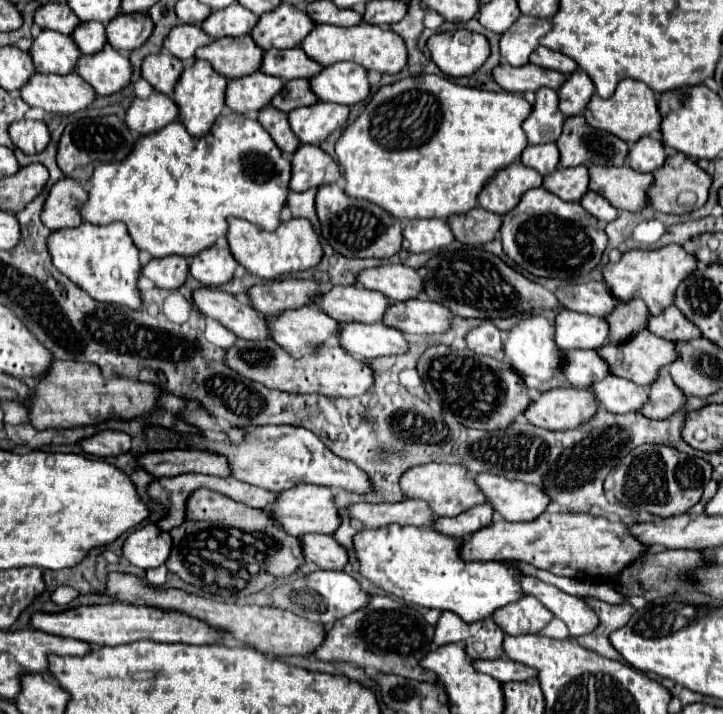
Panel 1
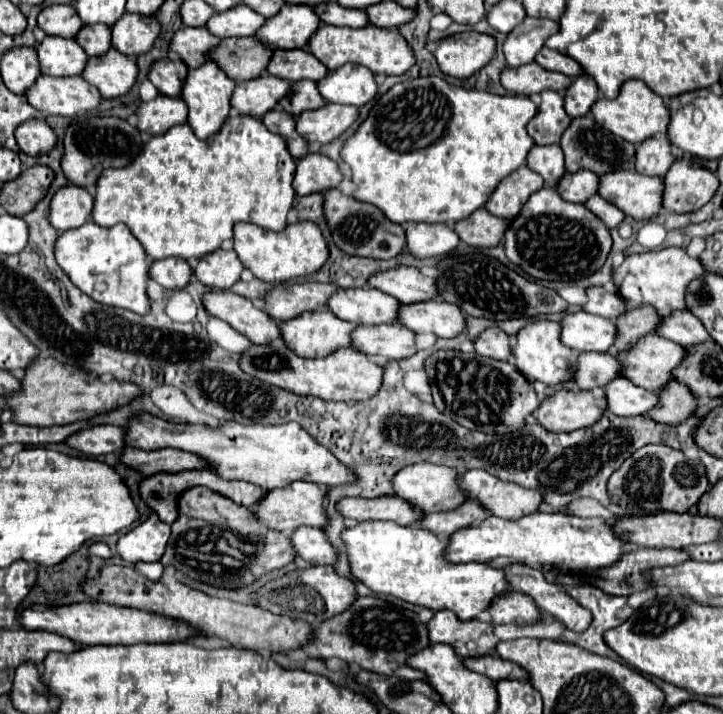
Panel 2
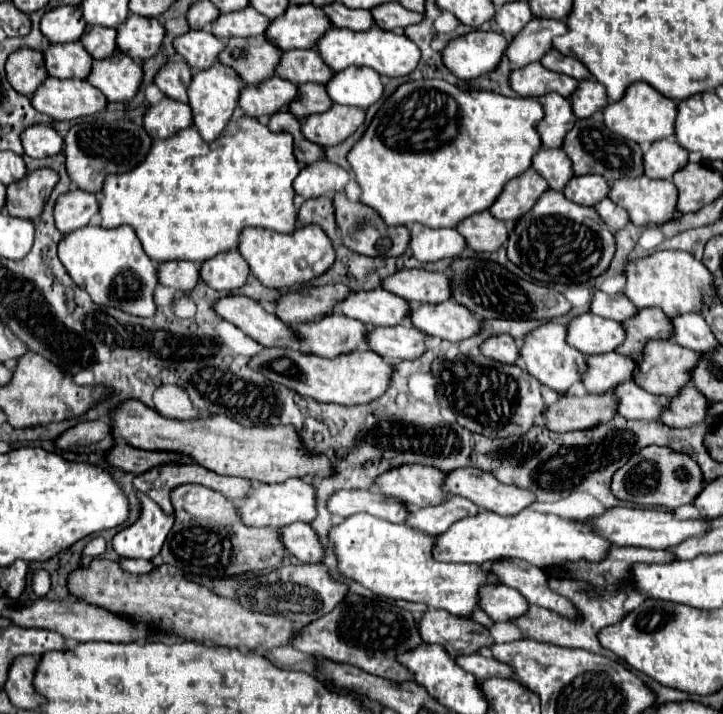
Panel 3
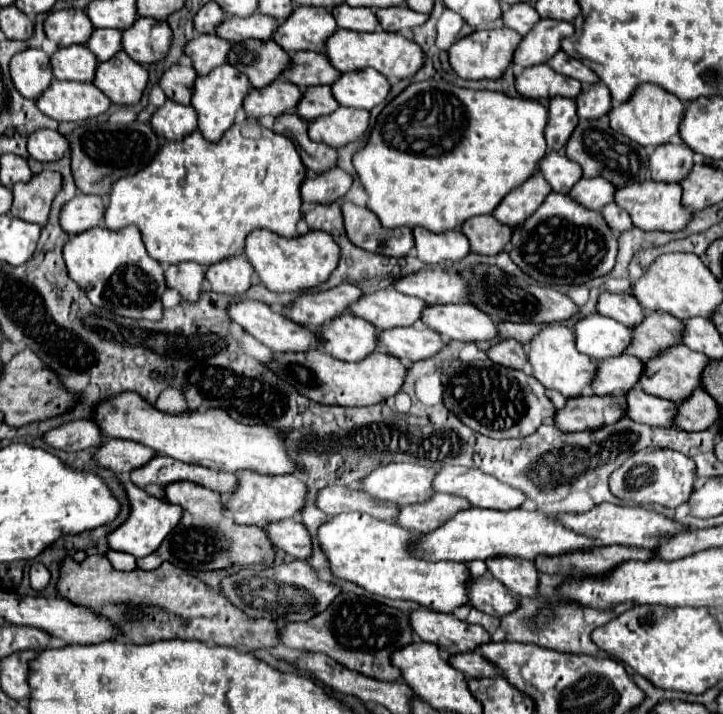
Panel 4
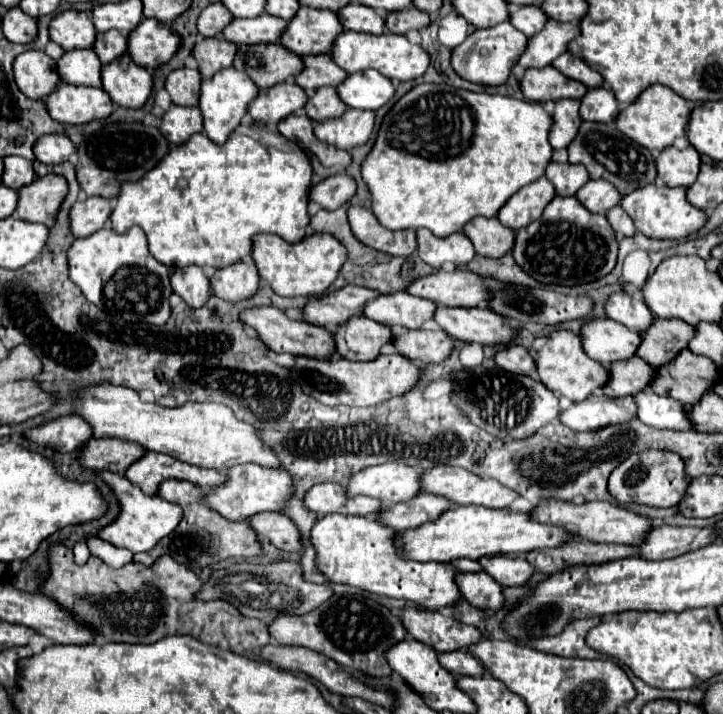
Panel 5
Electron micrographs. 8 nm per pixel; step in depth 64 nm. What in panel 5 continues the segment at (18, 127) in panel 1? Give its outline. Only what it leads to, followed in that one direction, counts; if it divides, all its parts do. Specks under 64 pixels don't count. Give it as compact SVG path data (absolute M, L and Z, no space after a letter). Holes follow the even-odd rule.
M48 134L46 138L40 138L34 144L34 154L36 154L36 160L48 166L56 166L72 160L76 156L76 146L64 134Z

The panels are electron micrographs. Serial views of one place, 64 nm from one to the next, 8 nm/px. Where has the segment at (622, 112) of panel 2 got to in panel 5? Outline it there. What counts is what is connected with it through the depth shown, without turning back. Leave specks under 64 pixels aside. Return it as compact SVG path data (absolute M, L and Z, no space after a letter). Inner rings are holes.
M656 84L652 88L646 88L646 92L634 104L630 104L620 112L620 116L616 118L616 126L628 138L634 138L634 142L646 146L648 150L662 152L666 146L672 146L678 136L686 136L690 112L692 106L686 98L678 96L672 88Z

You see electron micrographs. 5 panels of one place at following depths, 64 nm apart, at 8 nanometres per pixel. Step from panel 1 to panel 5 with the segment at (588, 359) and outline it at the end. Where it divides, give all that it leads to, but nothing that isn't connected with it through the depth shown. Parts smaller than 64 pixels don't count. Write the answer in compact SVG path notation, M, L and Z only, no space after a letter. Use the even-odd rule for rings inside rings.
M632 358L630 362L612 362L610 364L610 386L606 386L604 394L610 398L636 396L648 390L658 376L658 370L644 362L642 358Z

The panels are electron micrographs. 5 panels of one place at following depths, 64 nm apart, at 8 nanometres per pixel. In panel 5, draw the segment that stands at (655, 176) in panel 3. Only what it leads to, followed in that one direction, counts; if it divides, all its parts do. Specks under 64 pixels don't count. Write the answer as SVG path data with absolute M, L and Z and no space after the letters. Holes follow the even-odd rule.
M674 146L662 150L656 158L658 182L666 186L692 186L700 172L700 154L692 146L678 150Z

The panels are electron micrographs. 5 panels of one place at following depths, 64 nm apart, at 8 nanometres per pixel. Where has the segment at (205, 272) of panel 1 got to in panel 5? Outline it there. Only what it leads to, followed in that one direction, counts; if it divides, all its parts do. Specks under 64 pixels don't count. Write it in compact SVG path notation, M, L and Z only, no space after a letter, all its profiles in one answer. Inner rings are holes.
M242 260L238 266L216 270L212 280L212 292L228 302L240 302L252 298L260 288L260 276L252 260Z

